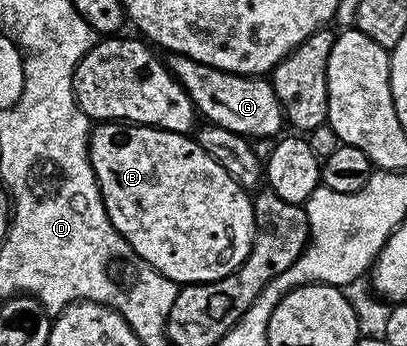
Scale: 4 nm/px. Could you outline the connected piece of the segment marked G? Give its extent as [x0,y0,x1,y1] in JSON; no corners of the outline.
[166,52,285,138]

